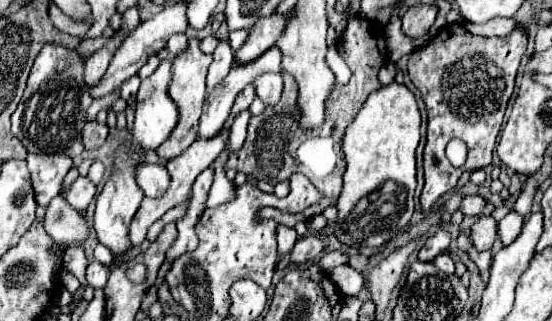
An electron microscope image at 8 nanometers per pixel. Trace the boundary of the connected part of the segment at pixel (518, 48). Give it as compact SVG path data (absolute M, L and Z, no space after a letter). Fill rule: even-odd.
M447 24L445 28L439 30L439 34L433 40L429 40L423 48L419 48L411 54L407 72L409 72L411 82L415 84L415 88L419 88L419 92L423 96L423 102L427 106L427 116L429 116L427 144L425 144L425 152L423 152L423 168L425 168L425 186L421 192L421 210L423 212L429 212L431 206L457 184L457 180L463 172L473 172L473 170L479 170L479 168L485 168L491 164L495 140L501 130L505 106L507 106L507 100L511 98L515 74L517 74L519 62L525 54L525 48L527 48L527 34L523 28L517 28L515 32L511 32L509 36L503 36L503 38L497 38L497 36L485 38L485 36L475 36L475 34L467 32L467 28L463 24ZM453 138L463 140L469 148L467 162L461 168L453 168L449 164L449 160L445 158L445 146Z

